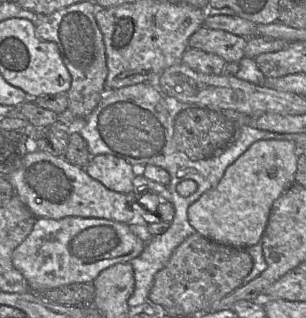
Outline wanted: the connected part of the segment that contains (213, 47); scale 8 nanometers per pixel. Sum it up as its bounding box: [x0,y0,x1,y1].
[188,26,247,63]

